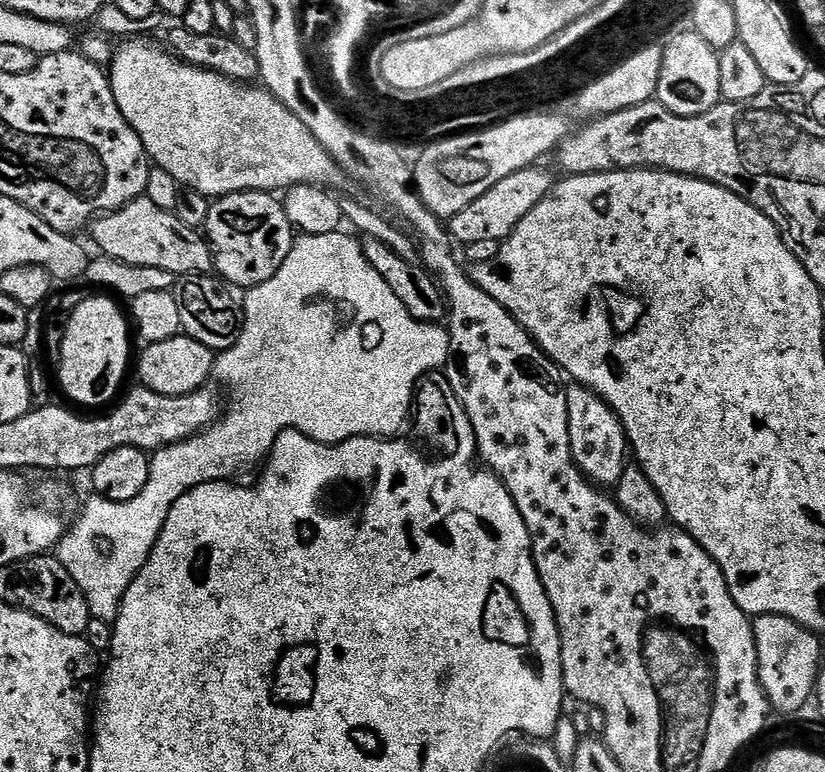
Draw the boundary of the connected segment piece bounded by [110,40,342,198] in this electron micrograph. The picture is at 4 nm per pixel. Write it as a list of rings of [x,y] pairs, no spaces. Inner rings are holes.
[[[128,40],[124,45],[115,49],[110,61],[110,79],[114,90],[114,102],[118,102],[118,110],[122,110],[122,118],[130,122],[130,126],[138,134],[142,146],[148,152],[149,161],[155,167],[166,170],[168,174],[174,174],[174,178],[185,189],[200,192],[209,198],[229,196],[231,192],[272,192],[273,190],[287,190],[295,184],[319,184],[321,186],[336,186],[342,177],[342,169],[337,164],[331,153],[325,150],[322,142],[314,136],[297,116],[283,104],[279,98],[260,86],[249,86],[247,83],[231,80],[229,76],[223,76],[217,72],[211,72],[205,68],[199,68],[193,64],[187,64],[179,56],[171,51],[159,48],[152,40]]]

